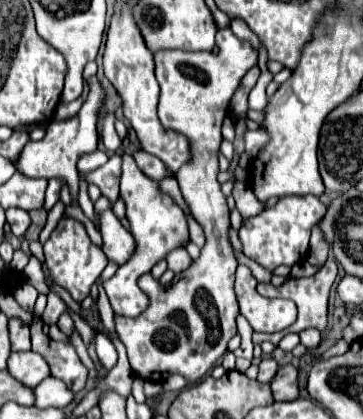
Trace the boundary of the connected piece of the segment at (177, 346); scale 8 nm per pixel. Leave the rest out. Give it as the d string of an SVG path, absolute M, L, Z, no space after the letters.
M230 29L218 31L218 53L210 51L156 51L156 79L160 85L158 117L164 129L174 129L188 135L192 143L192 161L184 165L176 179L182 189L182 197L200 223L206 235L206 243L200 249L200 257L192 265L176 275L172 283L160 285L150 273L138 279L138 287L148 295L150 305L134 319L116 317L116 331L128 349L128 359L144 379L160 383L160 375L180 373L190 383L202 379L226 353L226 343L236 335L238 301L234 293L234 273L238 261L234 257L228 231L230 209L222 195L218 182L218 149L222 141L222 119L228 113L232 93L250 67L256 65L258 53L250 43L234 37Z

